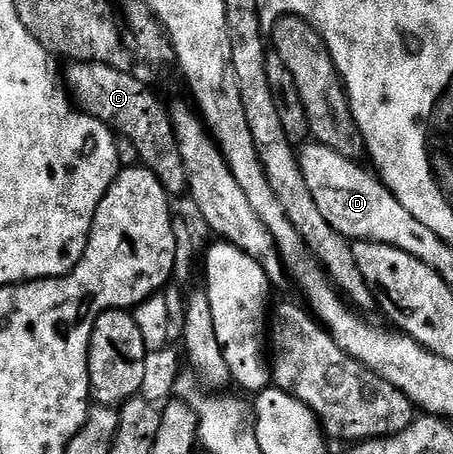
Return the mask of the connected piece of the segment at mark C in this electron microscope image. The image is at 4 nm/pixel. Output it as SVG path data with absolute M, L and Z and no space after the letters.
M74 61L68 66L70 69L63 73L63 81L67 86L67 92L75 102L76 108L83 113L90 113L95 119L99 119L113 130L118 138L129 141L139 151L140 164L150 169L157 178L166 193L181 195L186 192L185 172L183 171L183 159L179 156L179 143L175 143L175 131L169 118L169 110L166 102L161 102L152 93L150 86L140 81L127 71L121 71L110 65L104 65L98 61Z

